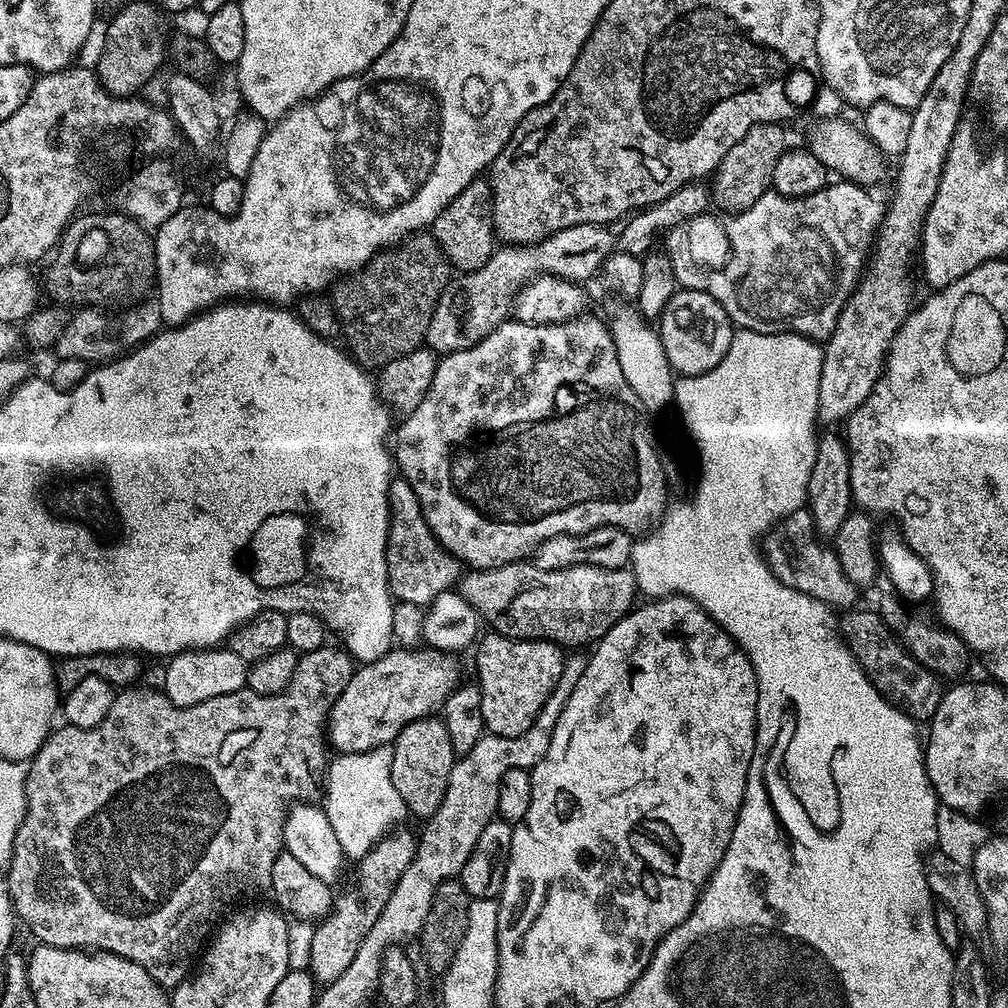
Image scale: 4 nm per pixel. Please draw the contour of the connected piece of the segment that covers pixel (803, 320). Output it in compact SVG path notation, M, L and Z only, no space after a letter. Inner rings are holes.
M832 182L827 188L809 196L790 196L780 192L764 192L754 206L735 213L736 221L730 232L733 249L736 250L744 241L744 228L748 228L748 232L756 232L760 240L768 240L768 244L776 240L776 296L768 296L768 312L732 312L729 318L733 325L750 332L795 332L797 336L824 342L831 336L844 303L852 297L862 279L860 256L869 255L886 208L868 193L871 191L867 187L851 182Z

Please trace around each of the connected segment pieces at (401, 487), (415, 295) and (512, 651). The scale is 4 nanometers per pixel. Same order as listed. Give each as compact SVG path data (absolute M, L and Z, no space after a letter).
M403 478L393 479L388 488L388 511L388 589L397 601L427 606L434 598L438 598L438 594L449 591L459 581L462 565L441 546L436 535L430 530L418 498L414 490L410 490L410 482Z
M431 234L411 235L391 250L385 250L372 257L360 271L341 279L331 289L333 292L330 292L330 299L336 311L339 331L342 336L344 332L345 338L348 339L346 348L352 359L365 370L379 370L394 358L402 358L402 354L410 354L421 347L428 334L434 306L449 279L450 265Z
M489 631L488 636L481 635L475 645L476 672L480 675L478 687L482 698L482 718L484 727L493 736L521 736L536 723L542 706L546 706L546 698L554 690L558 678L562 674L562 666L566 659L560 645L551 640L512 640L509 636L500 636Z

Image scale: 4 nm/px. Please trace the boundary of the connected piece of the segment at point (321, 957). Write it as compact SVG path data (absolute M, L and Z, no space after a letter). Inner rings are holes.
M395 831L371 848L358 862L360 868L356 872L356 890L335 901L327 919L323 919L316 927L316 933L310 945L310 975L317 985L327 986L335 982L344 973L346 966L354 962L354 954L358 954L358 946L362 946L362 938L370 934L370 926L382 914L386 902L390 902L390 894L394 894L394 886L398 886L398 878L406 874L406 866L416 853L415 835L408 832Z

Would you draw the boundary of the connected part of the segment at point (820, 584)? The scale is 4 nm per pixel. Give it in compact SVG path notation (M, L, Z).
M807 507L798 509L783 521L782 529L772 530L763 537L762 551L768 562L768 568L786 586L814 598L821 605L833 604L836 608L848 610L856 600L857 585L842 574L842 566L838 562L835 551L824 552L821 537L816 535L816 527L812 521L812 514Z

